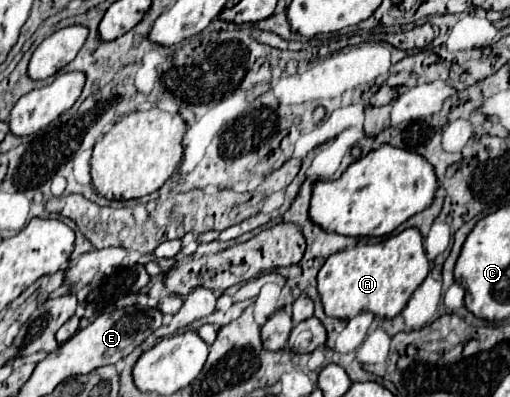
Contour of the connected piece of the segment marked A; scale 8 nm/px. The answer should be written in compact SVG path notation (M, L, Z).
M404 229L380 243L360 243L330 255L318 273L318 293L324 299L328 317L346 319L360 311L372 311L374 315L392 319L404 309L428 271L430 265L422 247L422 235L418 229Z

